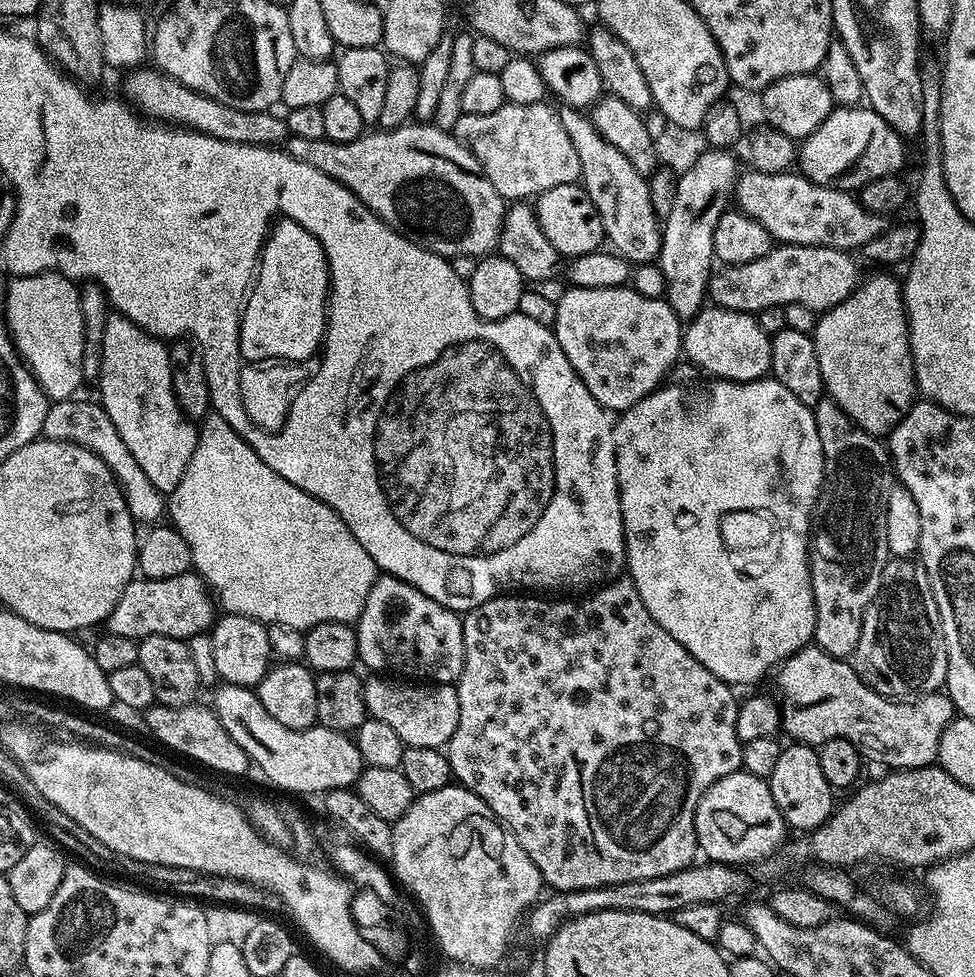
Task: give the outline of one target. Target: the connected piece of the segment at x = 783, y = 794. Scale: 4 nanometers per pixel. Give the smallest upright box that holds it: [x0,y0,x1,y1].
[768,742,834,834]

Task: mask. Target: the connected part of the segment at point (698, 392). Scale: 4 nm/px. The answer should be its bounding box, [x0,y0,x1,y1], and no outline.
[612,378,824,686]

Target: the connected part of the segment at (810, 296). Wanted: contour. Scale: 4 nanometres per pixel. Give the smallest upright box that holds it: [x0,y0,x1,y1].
[707,244,862,314]

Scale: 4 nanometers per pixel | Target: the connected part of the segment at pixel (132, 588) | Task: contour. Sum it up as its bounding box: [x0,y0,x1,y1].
[106,570,218,642]

